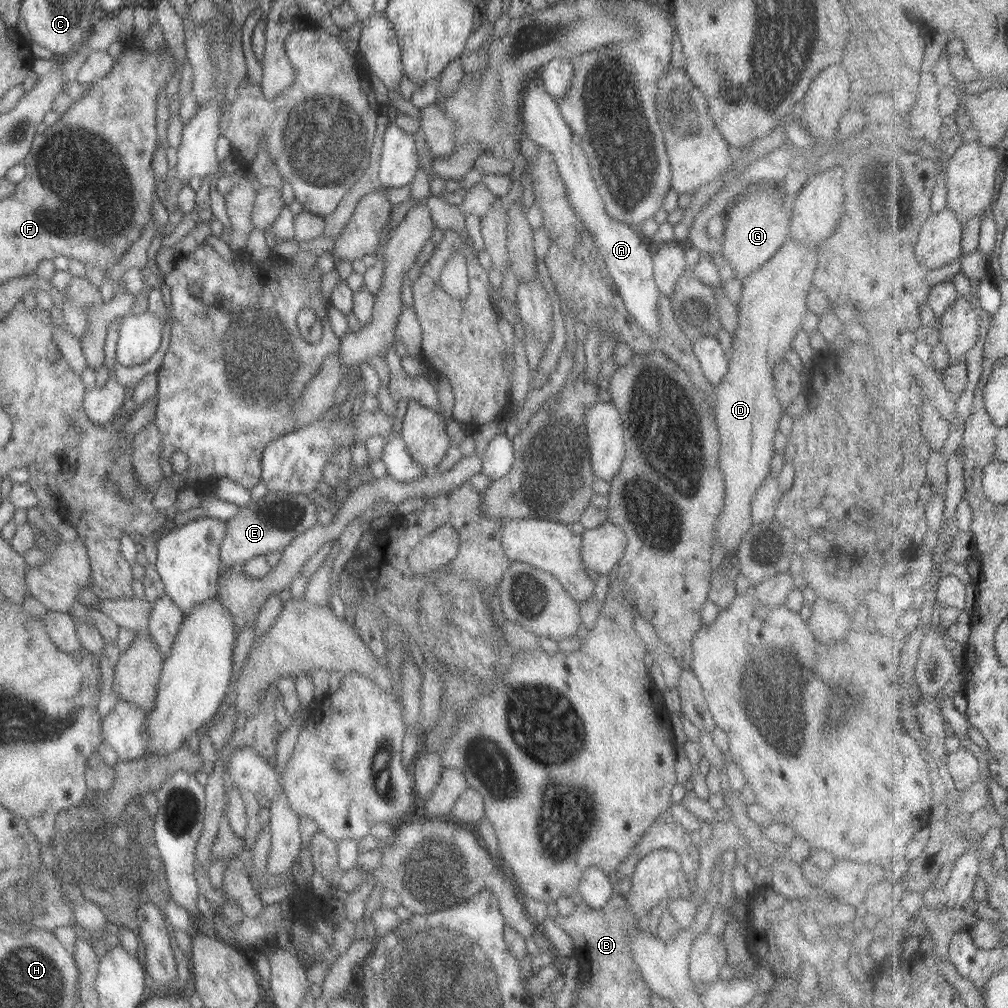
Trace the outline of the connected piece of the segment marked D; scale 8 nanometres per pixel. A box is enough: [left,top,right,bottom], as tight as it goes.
[712,240,817,560]

